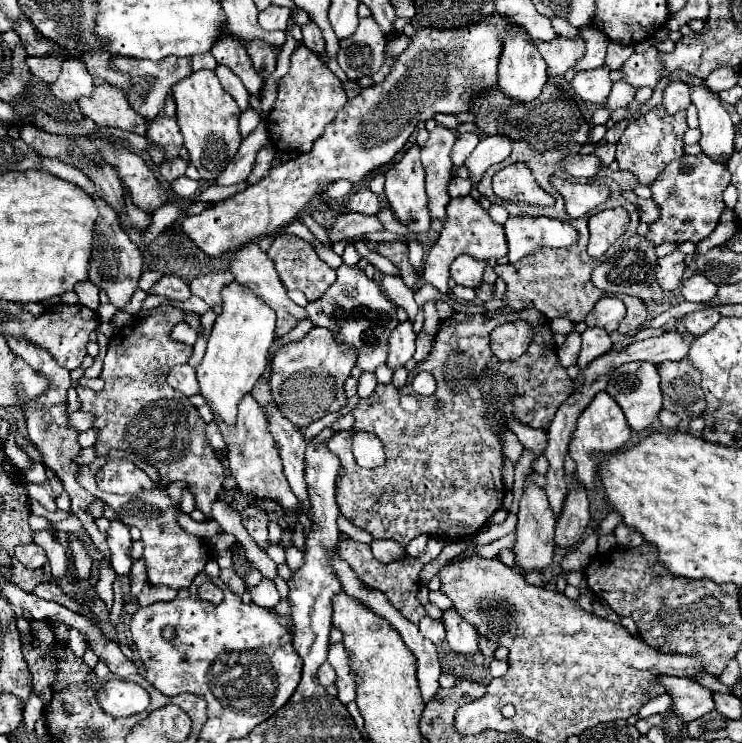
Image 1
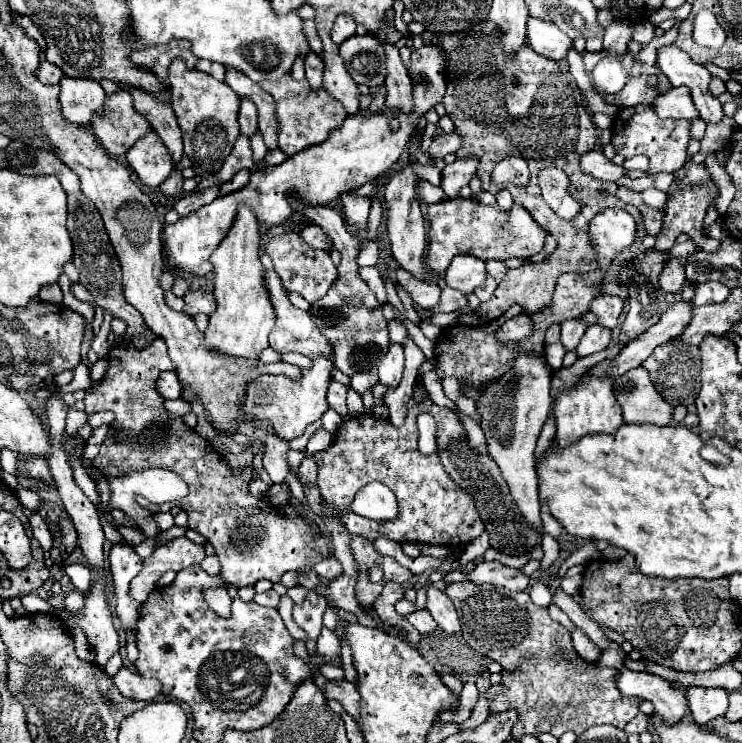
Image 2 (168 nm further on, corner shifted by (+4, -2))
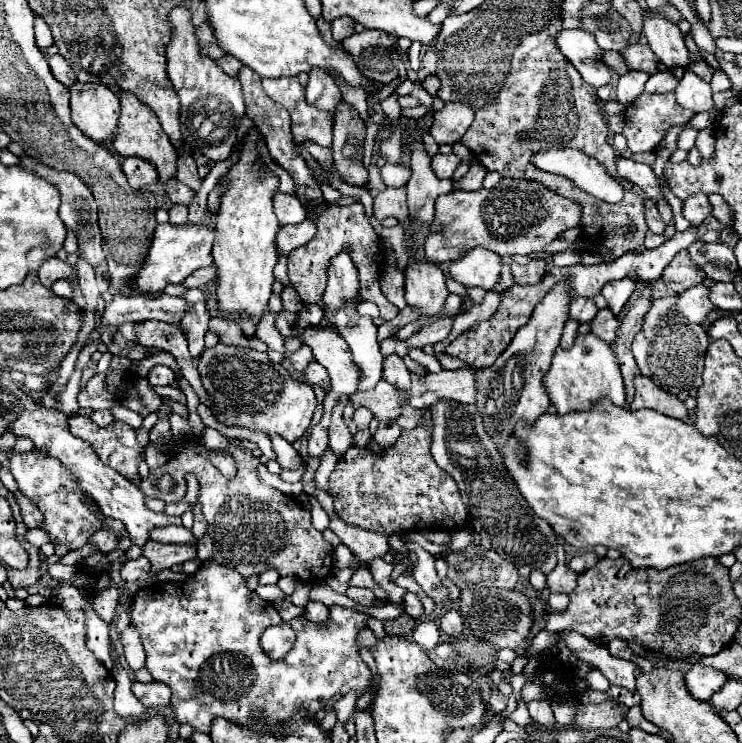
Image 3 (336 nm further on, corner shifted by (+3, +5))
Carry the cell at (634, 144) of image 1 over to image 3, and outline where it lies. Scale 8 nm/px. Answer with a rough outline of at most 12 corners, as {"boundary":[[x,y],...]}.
{"boundary":[[639,94],[625,112],[631,152],[651,152],[693,118],[675,94]]}

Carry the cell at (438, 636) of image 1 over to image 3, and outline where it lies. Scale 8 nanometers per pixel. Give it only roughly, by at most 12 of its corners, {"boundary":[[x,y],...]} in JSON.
{"boundary":[[405,592],[403,606],[411,618],[423,614],[423,604],[417,594]]}

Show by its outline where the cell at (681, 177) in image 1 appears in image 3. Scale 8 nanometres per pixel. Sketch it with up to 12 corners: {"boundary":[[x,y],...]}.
{"boundary":[[705,194],[685,200],[683,216],[691,226],[703,224],[711,216]]}

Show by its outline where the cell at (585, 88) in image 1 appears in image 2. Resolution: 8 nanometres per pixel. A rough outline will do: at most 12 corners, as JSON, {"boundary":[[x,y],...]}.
{"boundary":[[604,57],[592,71],[600,95],[618,93],[626,83],[620,59]]}

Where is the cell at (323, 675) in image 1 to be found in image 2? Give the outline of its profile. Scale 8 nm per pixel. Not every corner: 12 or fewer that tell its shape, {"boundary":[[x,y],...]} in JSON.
{"boundary":[[328,681],[326,699],[336,699],[358,719],[360,695],[352,683]]}

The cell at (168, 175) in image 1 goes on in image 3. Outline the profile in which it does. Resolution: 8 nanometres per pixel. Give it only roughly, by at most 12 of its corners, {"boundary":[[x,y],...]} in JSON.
{"boundary":[[179,180],[167,182],[165,190],[173,204],[189,204],[193,194]]}

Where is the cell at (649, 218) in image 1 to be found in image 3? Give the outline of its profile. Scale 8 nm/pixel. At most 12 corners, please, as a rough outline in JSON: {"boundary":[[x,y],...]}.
{"boundary":[[645,200],[645,220],[653,234],[665,232],[657,206]]}

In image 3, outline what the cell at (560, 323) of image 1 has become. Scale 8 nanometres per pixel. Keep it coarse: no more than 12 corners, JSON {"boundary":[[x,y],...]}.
{"boundary":[[569,282],[535,306],[477,402],[495,444],[551,404],[543,376],[569,320]]}

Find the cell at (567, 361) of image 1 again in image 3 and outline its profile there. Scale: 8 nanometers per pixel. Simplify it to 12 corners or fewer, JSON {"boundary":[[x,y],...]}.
{"boundary":[[593,298],[571,300],[573,320],[591,322],[597,312]]}

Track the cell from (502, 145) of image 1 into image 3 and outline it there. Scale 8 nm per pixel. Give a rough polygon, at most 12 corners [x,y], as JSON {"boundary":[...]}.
{"boundary":[[435,154],[431,166],[437,178],[453,178],[461,158]]}

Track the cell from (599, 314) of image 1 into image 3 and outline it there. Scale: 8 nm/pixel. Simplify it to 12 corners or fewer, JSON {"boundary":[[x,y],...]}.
{"boundary":[[631,278],[613,280],[603,286],[609,308],[619,314],[637,282]]}

